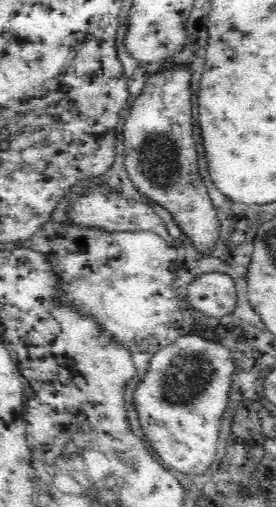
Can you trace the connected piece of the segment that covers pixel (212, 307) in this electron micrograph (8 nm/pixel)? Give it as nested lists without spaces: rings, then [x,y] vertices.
[[[205,273],[191,283],[187,300],[207,315],[225,317],[233,313],[237,305],[235,280],[224,273]]]

